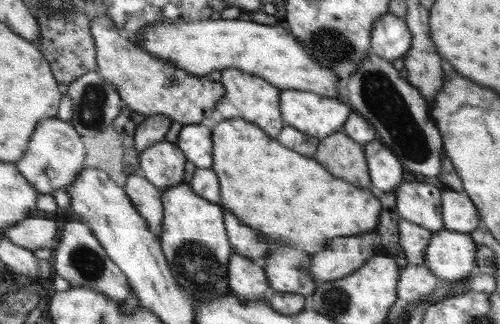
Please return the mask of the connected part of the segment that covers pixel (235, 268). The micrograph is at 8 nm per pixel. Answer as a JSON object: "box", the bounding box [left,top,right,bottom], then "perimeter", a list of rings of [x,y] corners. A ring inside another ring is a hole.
{"box":[227,253,271,301],"perimeter":[[[234,253],[231,255],[230,265],[227,269],[227,283],[229,283],[233,295],[246,301],[250,299],[268,300],[271,285],[260,262]]]}

